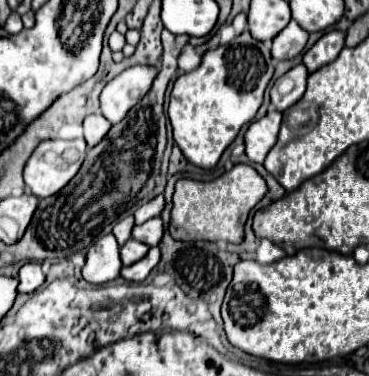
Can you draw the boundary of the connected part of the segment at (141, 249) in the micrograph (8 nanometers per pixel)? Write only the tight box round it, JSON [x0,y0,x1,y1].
[120,239,148,267]

